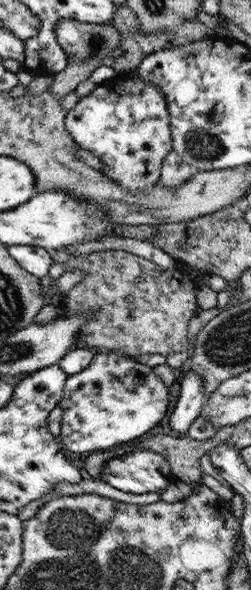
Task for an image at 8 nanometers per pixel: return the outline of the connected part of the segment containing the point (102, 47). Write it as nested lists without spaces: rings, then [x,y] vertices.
[[[59,20],[54,30],[57,43],[68,57],[68,62],[59,73],[55,74],[51,84],[47,87],[47,93],[51,93],[61,100],[65,94],[73,91],[79,83],[87,79],[95,67],[102,65],[103,57],[109,56],[113,49],[119,47],[122,35],[112,23],[86,24],[75,20]]]

